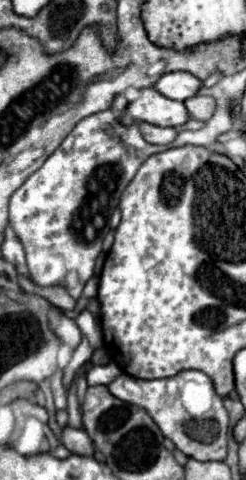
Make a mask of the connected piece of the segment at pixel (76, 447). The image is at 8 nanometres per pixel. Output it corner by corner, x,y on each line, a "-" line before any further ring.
66,426
62,430
62,444
72,452
72,454
84,454
84,456
92,456
94,454
94,446
92,440
88,438
88,434
84,430
76,430

